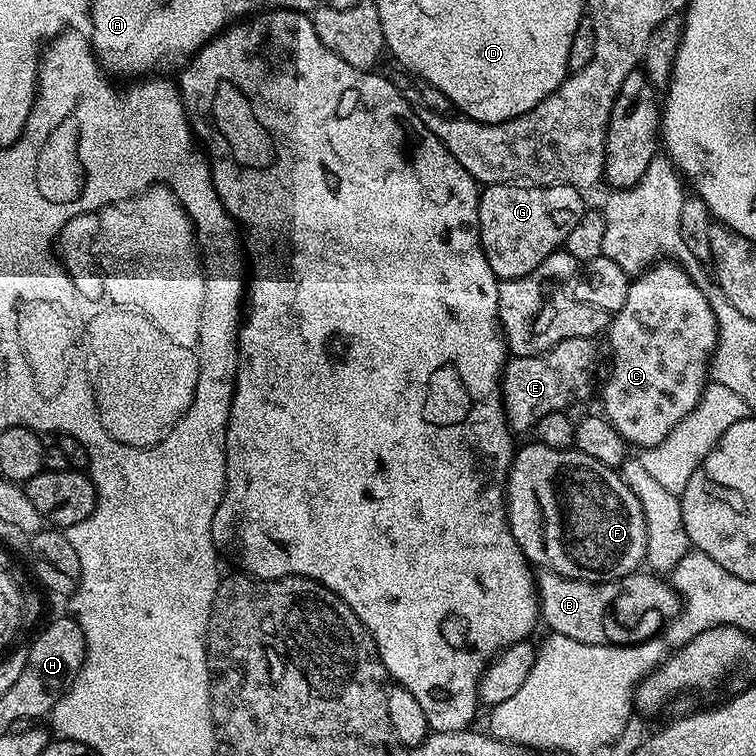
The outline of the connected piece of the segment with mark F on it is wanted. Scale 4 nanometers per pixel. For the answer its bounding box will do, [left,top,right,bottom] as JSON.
[506,442,647,584]

